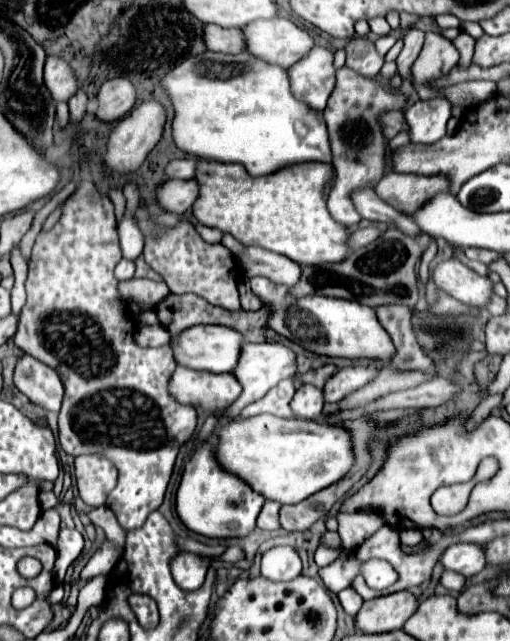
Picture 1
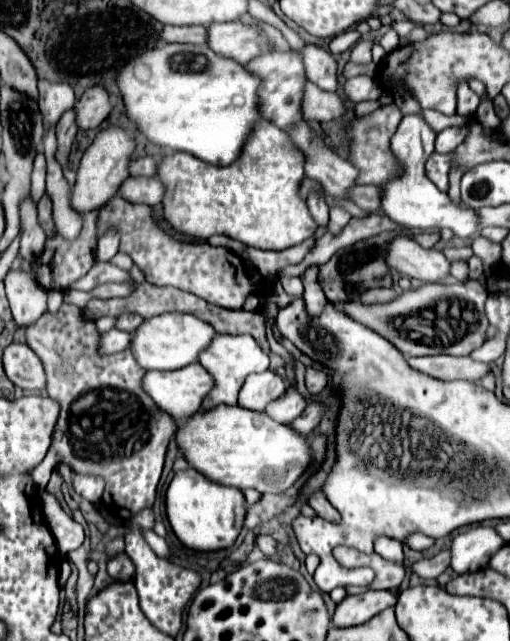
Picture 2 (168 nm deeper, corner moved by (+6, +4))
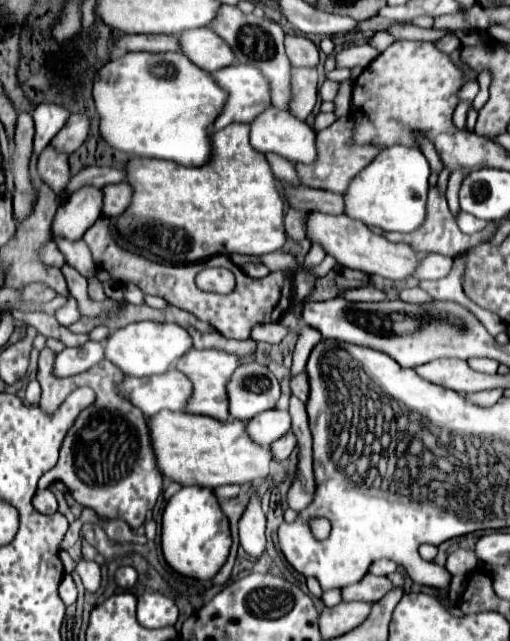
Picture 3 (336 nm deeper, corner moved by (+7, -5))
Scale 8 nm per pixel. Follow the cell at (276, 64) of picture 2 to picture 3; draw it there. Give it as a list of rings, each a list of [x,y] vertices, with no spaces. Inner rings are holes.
[[[232,65],[212,73],[216,83],[228,91],[228,103],[212,131],[220,131],[230,123],[252,123],[260,113],[272,107],[270,81],[252,65]]]

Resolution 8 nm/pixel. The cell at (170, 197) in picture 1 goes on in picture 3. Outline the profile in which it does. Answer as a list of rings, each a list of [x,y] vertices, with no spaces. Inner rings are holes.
[[[116,183],[116,185],[106,185],[104,187],[104,215],[106,217],[116,217],[122,215],[132,203],[132,187],[130,183]]]

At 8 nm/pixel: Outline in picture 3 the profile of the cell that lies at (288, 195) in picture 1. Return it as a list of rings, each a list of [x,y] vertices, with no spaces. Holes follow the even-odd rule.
[[[232,123],[232,127],[216,131],[212,141],[216,155],[212,163],[206,163],[204,167],[184,167],[174,161],[148,157],[130,159],[126,175],[128,183],[134,187],[132,205],[116,219],[116,225],[132,245],[172,263],[192,263],[220,253],[258,257],[284,247],[288,239],[284,227],[284,197],[276,187],[266,155],[250,145],[250,125]]]

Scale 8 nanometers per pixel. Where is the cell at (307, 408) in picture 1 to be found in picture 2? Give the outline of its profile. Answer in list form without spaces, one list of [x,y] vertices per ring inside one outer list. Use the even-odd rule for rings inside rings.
[[[287,388],[285,394],[281,394],[281,398],[269,402],[265,414],[269,414],[269,418],[273,418],[275,422],[291,424],[303,410],[305,410],[305,398],[301,396],[301,392],[297,388]]]

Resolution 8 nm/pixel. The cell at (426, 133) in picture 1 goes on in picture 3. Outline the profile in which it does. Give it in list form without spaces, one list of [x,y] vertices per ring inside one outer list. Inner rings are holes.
[[[392,145],[380,151],[366,171],[350,183],[344,201],[346,215],[360,219],[366,225],[380,227],[384,231],[414,233],[426,221],[426,195],[428,195],[430,163],[418,147]]]

